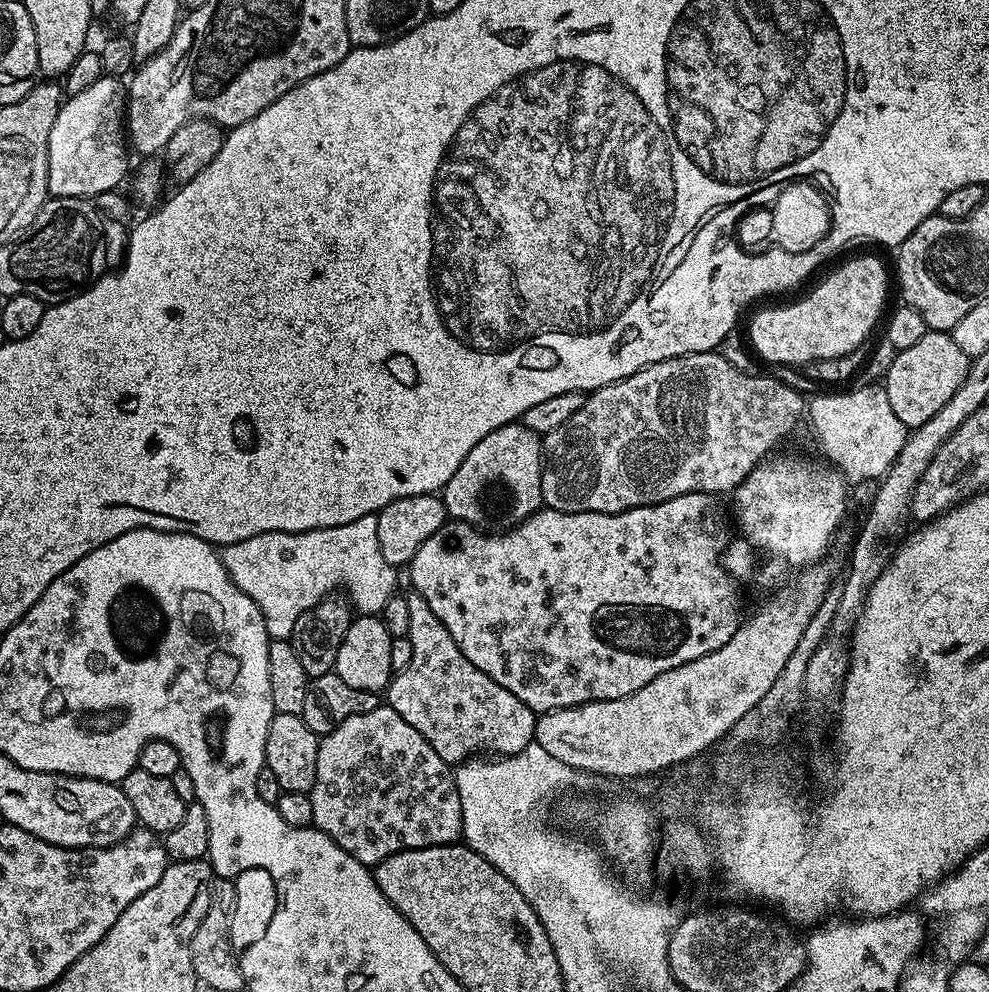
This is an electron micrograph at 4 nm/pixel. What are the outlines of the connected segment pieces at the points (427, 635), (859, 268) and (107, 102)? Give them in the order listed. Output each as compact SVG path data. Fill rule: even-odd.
M412 594L408 596L408 605L410 606L410 630L408 639L411 643L410 664L401 672L395 673L386 689L387 707L393 708L422 738L434 746L434 754L442 758L449 766L459 766L465 760L475 757L477 754L495 754L497 757L513 756L526 746L533 743L536 739L536 718L537 713L526 706L506 686L498 686L494 678L482 674L462 650L458 650L458 642L450 638L450 630L438 622L438 617L434 615L434 610L430 610L430 605L426 603L426 598Z
M856 256L841 268L834 269L809 296L793 304L784 304L781 308L762 309L753 318L747 332L755 355L761 361L769 360L772 364L803 366L818 358L838 358L838 354L850 354L850 350L865 343L863 340L871 334L872 327L876 323L879 325L885 315L888 276L890 280L889 269L888 272L884 269L878 257Z
M102 75L82 94L68 96L61 103L58 118L54 118L48 143L48 191L52 196L97 196L119 189L124 175L125 180L129 175L127 155L126 88L117 77Z

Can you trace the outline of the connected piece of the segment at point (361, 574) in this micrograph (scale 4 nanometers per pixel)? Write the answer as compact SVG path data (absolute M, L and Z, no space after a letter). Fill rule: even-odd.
M363 516L354 518L354 522L346 522L346 526L330 526L322 530L309 532L271 532L258 534L254 538L246 538L246 542L234 542L223 545L219 549L220 561L228 571L228 577L262 610L266 630L272 640L288 640L294 630L294 622L306 610L310 610L325 599L335 588L344 587L351 607L360 614L383 613L386 602L397 595L397 569L386 562L382 549L378 547L378 518Z

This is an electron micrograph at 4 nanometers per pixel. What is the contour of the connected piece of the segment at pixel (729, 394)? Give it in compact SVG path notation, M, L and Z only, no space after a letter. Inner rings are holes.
M716 350L647 364L618 382L596 389L578 414L570 414L562 426L543 437L544 504L563 512L618 514L691 492L731 493L805 412L805 397L800 397L790 385L767 374L742 374Z

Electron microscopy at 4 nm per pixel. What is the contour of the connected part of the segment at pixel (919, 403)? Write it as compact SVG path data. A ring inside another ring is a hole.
M931 330L914 346L895 353L891 358L882 387L886 390L886 398L890 398L894 415L909 430L922 426L950 401L962 386L970 363L970 358L962 354L951 334Z

